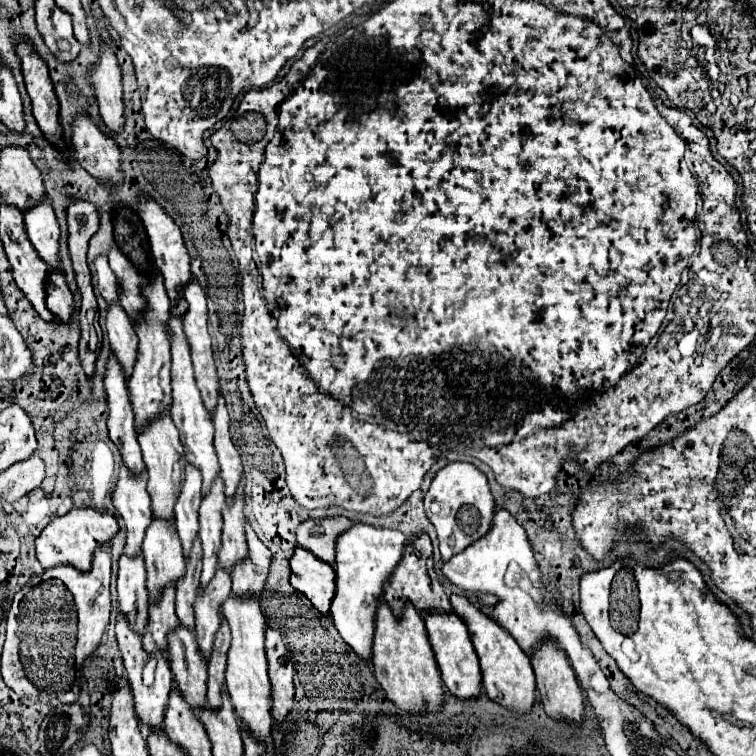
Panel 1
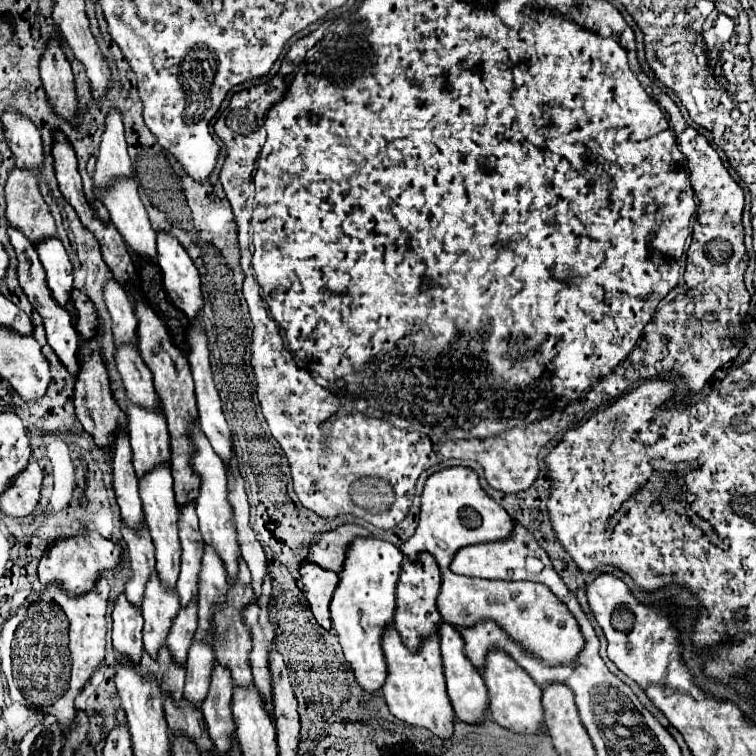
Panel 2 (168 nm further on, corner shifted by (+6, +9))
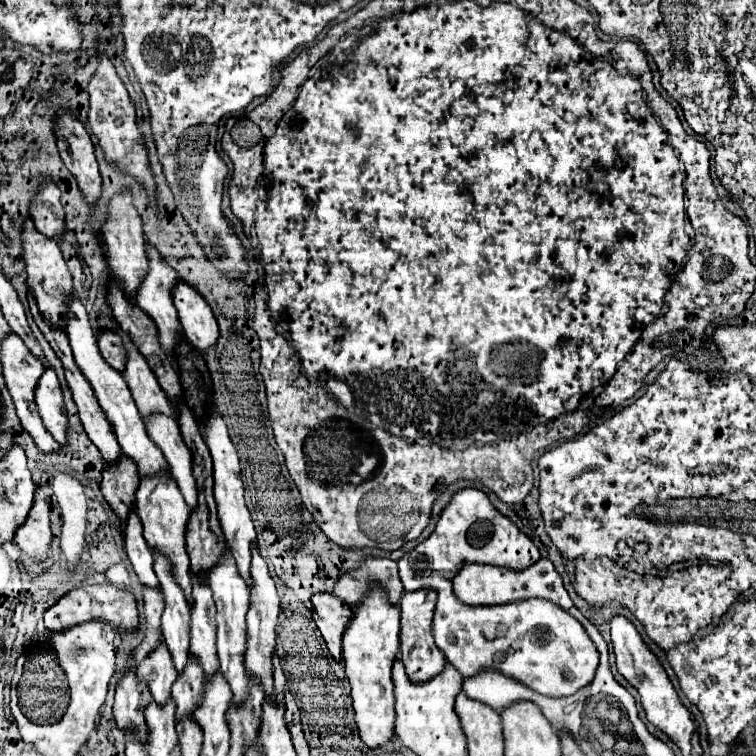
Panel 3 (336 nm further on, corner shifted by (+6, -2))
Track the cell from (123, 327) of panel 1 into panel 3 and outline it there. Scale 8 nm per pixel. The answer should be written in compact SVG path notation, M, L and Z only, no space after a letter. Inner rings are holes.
M150 414L144 418L150 440L162 450L174 480L178 480L178 488L182 488L182 496L190 508L196 504L196 488L194 476L190 472L190 450L184 446L184 440L178 432L178 424L174 424L172 416L166 414Z

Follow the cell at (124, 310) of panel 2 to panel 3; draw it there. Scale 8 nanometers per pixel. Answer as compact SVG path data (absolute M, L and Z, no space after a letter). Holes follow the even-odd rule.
M124 336L124 350L126 350L126 368L122 374L128 382L128 388L140 414L146 416L146 412L162 412L166 416L172 416L174 412L170 400L166 398L166 392L158 384L158 378L150 370L142 352L134 346L134 342L128 336Z

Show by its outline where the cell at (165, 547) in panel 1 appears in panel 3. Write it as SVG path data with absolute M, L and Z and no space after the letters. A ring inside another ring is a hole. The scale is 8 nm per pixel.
M160 638L158 648L154 648L140 664L138 664L138 676L150 684L152 698L158 704L164 704L170 696L170 684L174 684L174 676L178 676L172 656L168 652L168 646L164 638Z

